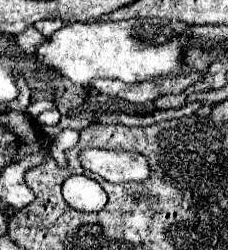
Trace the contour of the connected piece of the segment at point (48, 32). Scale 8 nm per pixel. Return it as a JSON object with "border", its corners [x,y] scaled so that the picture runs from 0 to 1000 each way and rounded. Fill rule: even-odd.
{"border":[[[206,76],[206,84],[171,84],[171,92],[154,92],[154,108],[197,140],[197,148],[224,148],[241,124],[259,124],[259,108],[276,108],[276,92],[268,92],[268,76]]]}

